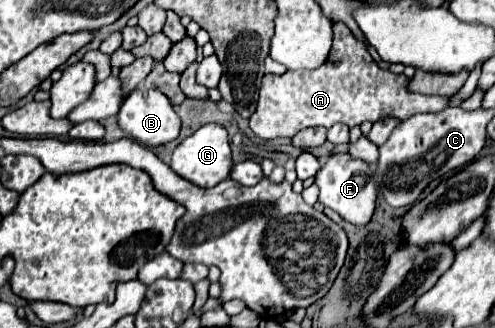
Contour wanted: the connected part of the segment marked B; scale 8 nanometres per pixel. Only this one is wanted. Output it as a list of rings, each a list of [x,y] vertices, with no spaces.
[[[139,89],[135,93],[131,93],[131,97],[127,97],[123,101],[117,117],[119,117],[121,129],[131,139],[135,139],[135,141],[139,141],[141,145],[147,145],[147,147],[157,147],[157,145],[163,145],[163,143],[177,139],[179,129],[181,129],[181,119],[173,111],[171,101],[167,101],[167,97],[159,91],[155,91],[155,89],[151,89],[147,95],[143,95]]]

